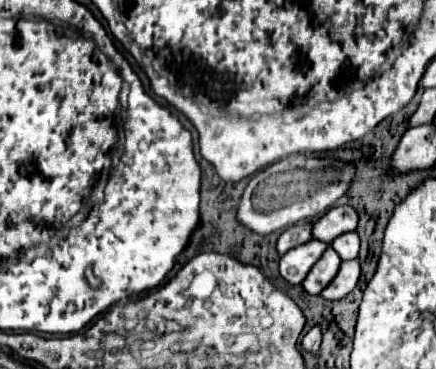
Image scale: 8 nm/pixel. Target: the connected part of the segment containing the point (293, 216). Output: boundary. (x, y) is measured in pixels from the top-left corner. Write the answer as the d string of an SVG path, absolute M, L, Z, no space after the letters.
M303 154L277 160L249 180L237 208L237 220L255 234L267 236L299 220L317 218L347 192L353 174L353 166L337 160L317 160Z

